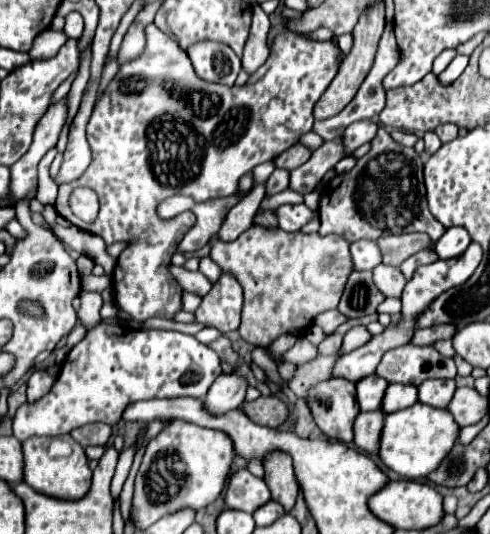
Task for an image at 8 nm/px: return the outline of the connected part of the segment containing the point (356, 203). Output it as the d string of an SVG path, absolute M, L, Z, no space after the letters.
M379 130L371 144L371 150L357 160L351 172L337 174L325 184L319 204L319 234L337 234L347 242L355 242L359 238L375 240L375 230L389 234L425 232L437 242L445 228L427 208L421 156L413 148L397 144L387 130Z

